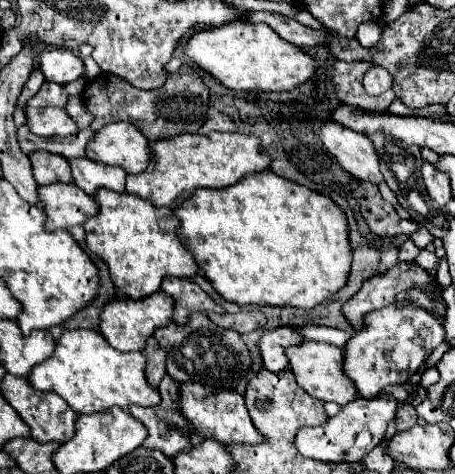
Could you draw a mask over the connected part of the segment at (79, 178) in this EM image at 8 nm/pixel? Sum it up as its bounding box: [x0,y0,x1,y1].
[71,158,127,196]

